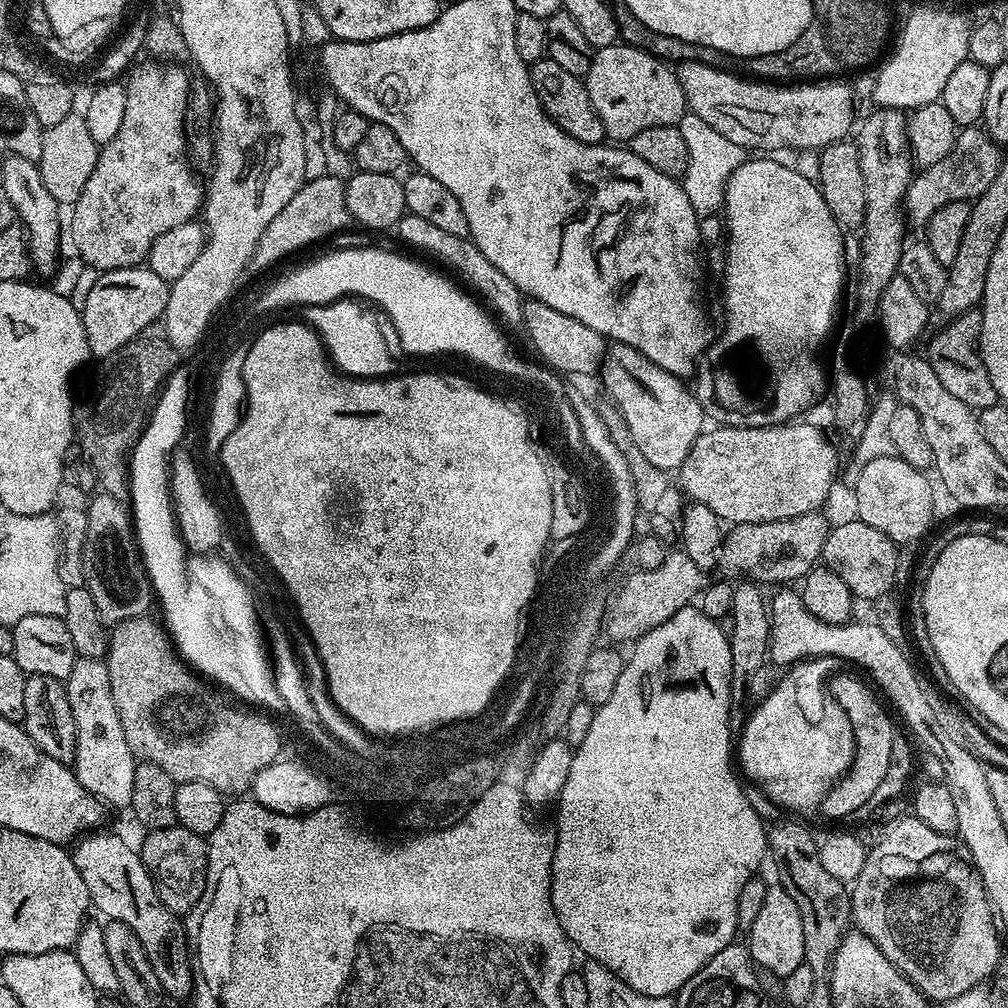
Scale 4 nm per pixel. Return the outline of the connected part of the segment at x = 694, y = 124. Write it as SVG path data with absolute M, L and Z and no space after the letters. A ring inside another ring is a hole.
M691 114L684 115L678 127L682 138L686 138L688 151L688 165L682 177L686 198L690 198L690 206L694 206L697 217L719 213L724 203L724 187L728 185L730 174L734 174L734 170L738 170L738 166L744 163L745 149L730 142L730 138L722 138L718 130L706 126L702 118Z

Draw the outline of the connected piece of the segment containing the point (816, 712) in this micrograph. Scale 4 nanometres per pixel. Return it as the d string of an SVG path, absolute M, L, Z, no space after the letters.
M818 656L791 665L776 689L755 705L738 739L739 767L741 764L748 780L781 809L819 809L824 795L852 764L856 743L850 718L846 718L826 683L834 672L832 664L833 657Z

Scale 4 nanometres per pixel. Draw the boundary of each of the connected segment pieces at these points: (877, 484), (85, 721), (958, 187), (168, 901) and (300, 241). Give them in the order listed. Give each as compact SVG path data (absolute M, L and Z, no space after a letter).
M896 455L866 462L856 473L855 515L859 520L874 526L874 530L882 530L897 546L927 534L932 524L932 484L921 469Z
M81 656L66 681L70 710L74 714L76 758L74 771L84 789L105 805L127 809L134 794L134 770L138 763L126 742L118 710L110 690L110 670L104 660Z
M961 127L957 131L950 154L946 154L946 158L938 158L938 162L921 167L913 175L903 202L907 219L924 226L930 218L934 218L934 214L938 214L938 210L942 210L942 206L950 206L950 202L973 202L979 199L998 174L1001 159L1001 145L997 144L983 127Z
M173 826L153 828L147 833L138 851L146 870L156 884L156 893L171 912L187 914L202 898L207 882L208 841L190 830Z
M327 174L313 180L305 179L302 187L296 191L294 198L278 210L274 222L266 226L264 237L260 239L260 245L256 248L252 262L254 266L268 268L271 264L279 262L283 256L304 248L307 244L316 244L327 236L332 236L340 231L350 222L350 214L347 210L347 196L345 181L334 177L334 174Z

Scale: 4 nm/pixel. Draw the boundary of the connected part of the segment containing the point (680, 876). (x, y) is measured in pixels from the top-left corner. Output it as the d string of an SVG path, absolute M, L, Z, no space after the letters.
M689 606L678 610L674 614L674 618L662 622L662 626L654 626L654 630L650 630L631 645L632 653L627 653L622 675L618 678L614 691L610 693L610 698L606 698L604 704L595 709L593 722L590 724L590 730L586 733L586 738L582 739L581 744L574 748L572 761L570 762L570 775L566 778L566 786L562 786L560 799L554 805L554 811L556 811L556 828L554 827L556 849L552 859L552 905L554 906L554 914L558 918L562 930L568 935L569 941L579 951L581 948L588 960L593 960L609 968L615 976L622 978L622 982L626 982L626 986L636 984L642 986L643 991L668 992L668 987L681 984L684 981L684 976L694 978L694 974L698 974L698 970L702 970L702 966L706 966L706 962L710 962L710 958L714 958L714 954L718 954L718 950L722 950L726 945L737 939L738 894L742 894L742 886L746 886L746 882L759 873L756 871L759 870L760 863L766 860L770 852L765 821L760 818L753 806L750 806L750 802L747 801L747 796L744 793L745 785L736 781L736 776L732 773L732 764L734 768L734 739L728 729L730 721L728 711L730 710L731 698L730 642L728 641L728 632L725 629L720 629L720 627L721 625L717 621L706 618L706 614L702 614L699 606Z

